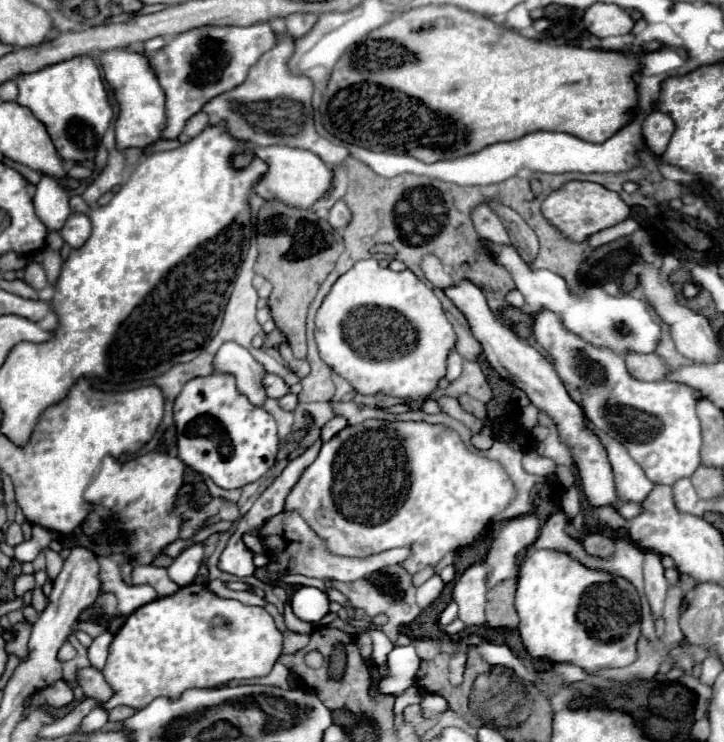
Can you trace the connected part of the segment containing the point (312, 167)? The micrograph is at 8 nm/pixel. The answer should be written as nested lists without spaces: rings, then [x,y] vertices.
[[[275,144],[271,148],[247,148],[247,150],[231,156],[231,166],[245,168],[247,164],[251,164],[253,158],[263,160],[269,166],[267,172],[263,174],[263,180],[259,180],[259,184],[255,184],[255,188],[253,188],[253,192],[265,200],[277,198],[289,206],[311,208],[321,196],[325,196],[331,190],[331,180],[333,180],[331,168],[325,166],[325,162],[313,152],[307,152],[301,148],[291,148],[291,146],[281,146],[281,144]]]

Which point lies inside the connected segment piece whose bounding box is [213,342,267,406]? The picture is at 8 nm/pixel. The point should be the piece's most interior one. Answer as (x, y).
(231, 358)

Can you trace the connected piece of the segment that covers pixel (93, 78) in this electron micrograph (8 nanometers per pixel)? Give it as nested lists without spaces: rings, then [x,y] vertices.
[[[75,56],[65,62],[51,64],[39,72],[19,74],[15,78],[19,86],[17,102],[27,106],[39,122],[43,122],[57,154],[69,162],[93,160],[97,142],[75,142],[75,140],[101,140],[113,120],[113,106],[109,90],[101,78],[99,66],[91,56]]]

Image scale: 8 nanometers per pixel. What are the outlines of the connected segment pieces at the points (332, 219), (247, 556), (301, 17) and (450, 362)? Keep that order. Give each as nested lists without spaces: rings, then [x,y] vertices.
[[[343,200],[335,202],[335,206],[329,210],[329,218],[327,218],[327,222],[331,224],[331,228],[343,230],[349,220],[351,220],[351,212],[349,212],[349,208],[345,206],[345,202],[343,202]]]
[[[237,532],[231,534],[225,550],[219,556],[219,570],[235,576],[251,576],[255,570],[251,560],[251,550],[247,550]]]
[[[295,12],[295,16],[287,16],[285,18],[285,24],[287,24],[287,30],[293,34],[293,36],[305,36],[313,24],[317,22],[317,16],[315,14],[301,14],[301,12]]]
[[[451,350],[447,358],[447,380],[455,380],[461,374],[461,366],[463,366],[463,358],[455,350]]]

